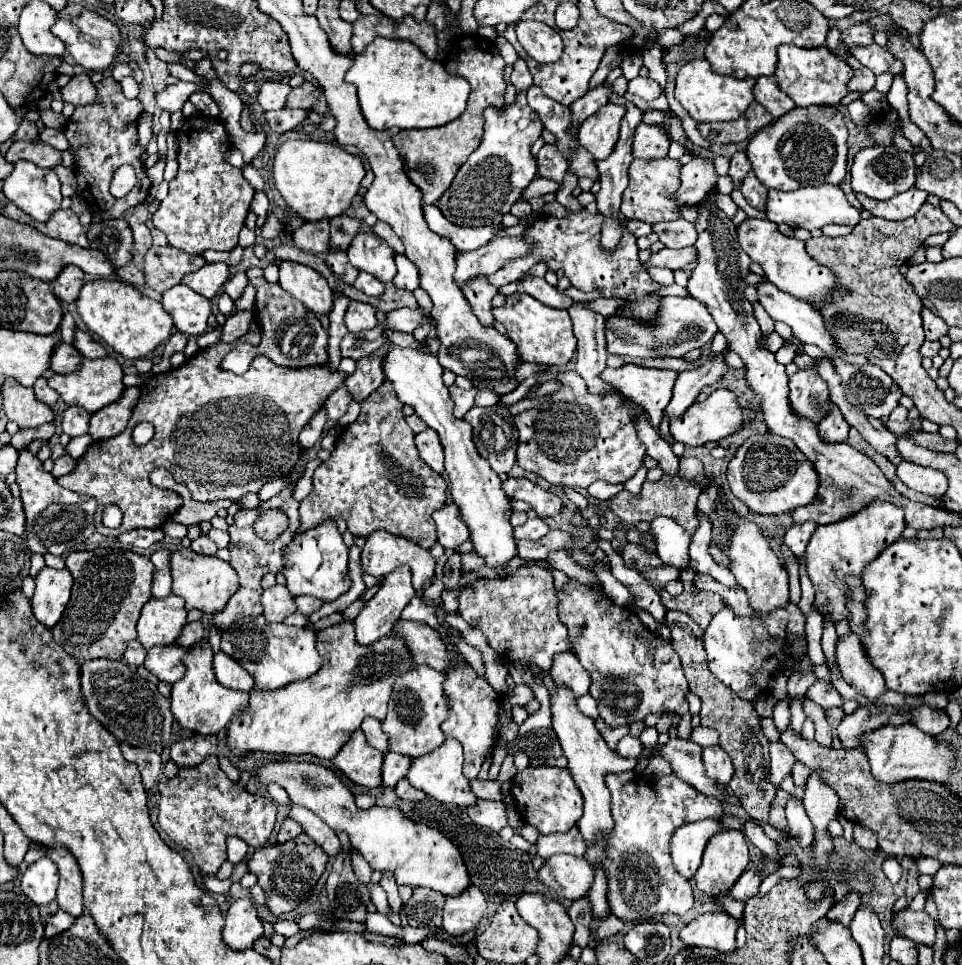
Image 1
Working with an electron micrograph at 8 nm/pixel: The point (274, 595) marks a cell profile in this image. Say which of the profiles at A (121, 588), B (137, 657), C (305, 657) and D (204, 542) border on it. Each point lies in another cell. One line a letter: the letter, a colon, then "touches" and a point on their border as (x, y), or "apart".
A: apart
B: apart
C: touches (269, 620)
D: apart

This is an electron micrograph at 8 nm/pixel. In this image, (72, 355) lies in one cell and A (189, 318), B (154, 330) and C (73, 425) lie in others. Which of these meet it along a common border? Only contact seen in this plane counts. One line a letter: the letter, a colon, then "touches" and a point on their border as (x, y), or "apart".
A: apart
B: apart
C: apart

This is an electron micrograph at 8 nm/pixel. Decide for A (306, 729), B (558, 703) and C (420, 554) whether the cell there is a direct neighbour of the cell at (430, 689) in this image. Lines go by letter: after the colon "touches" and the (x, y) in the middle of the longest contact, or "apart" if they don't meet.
A: touches (392, 689)
B: apart
C: apart

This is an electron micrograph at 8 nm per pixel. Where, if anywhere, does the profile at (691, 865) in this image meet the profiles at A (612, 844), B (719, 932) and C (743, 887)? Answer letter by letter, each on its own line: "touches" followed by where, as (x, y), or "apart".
A: touches (670, 841)
B: apart
C: apart

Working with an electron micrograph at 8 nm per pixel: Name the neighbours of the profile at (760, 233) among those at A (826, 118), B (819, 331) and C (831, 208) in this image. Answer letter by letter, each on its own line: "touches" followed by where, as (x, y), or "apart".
A: apart
B: touches (790, 293)
C: touches (772, 221)

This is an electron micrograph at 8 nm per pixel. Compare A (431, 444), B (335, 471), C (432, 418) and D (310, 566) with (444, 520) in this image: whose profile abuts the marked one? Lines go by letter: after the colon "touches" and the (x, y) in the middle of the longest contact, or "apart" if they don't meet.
A: apart
B: touches (434, 521)
C: touches (462, 519)
D: apart

